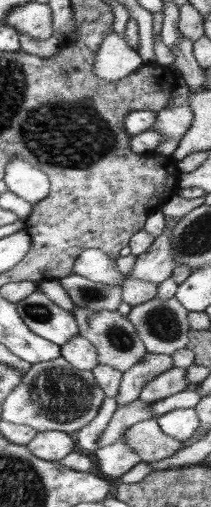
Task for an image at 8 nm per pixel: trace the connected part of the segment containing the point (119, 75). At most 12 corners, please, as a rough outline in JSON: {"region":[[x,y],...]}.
{"region":[[112,29],[98,46],[92,73],[114,82],[142,65],[137,51]]}

